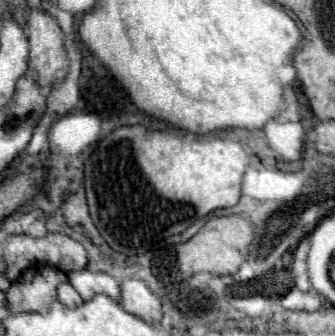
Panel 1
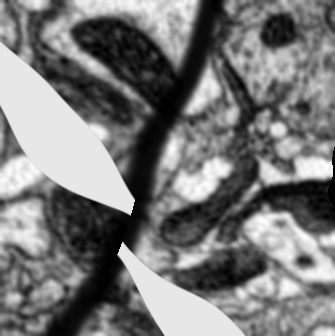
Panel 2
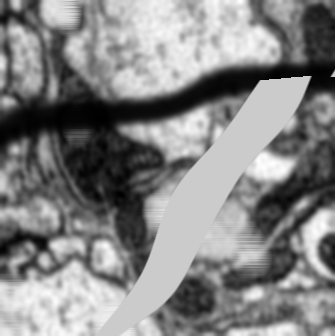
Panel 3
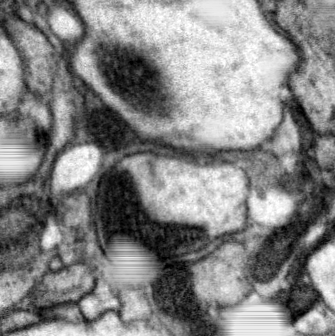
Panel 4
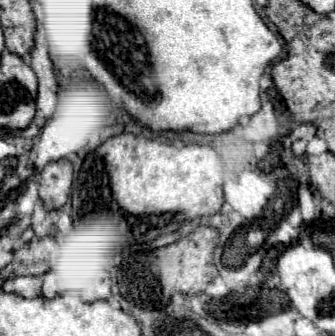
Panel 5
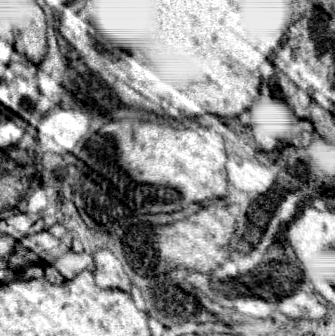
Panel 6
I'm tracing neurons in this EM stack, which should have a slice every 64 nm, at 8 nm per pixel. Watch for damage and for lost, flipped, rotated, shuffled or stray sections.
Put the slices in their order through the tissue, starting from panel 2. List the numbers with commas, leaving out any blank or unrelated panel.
2, 5, 4, 6, 3, 1

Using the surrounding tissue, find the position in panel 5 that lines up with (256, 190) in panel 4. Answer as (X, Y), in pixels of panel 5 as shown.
(232, 174)

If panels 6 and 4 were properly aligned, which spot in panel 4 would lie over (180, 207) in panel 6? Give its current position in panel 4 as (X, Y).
(205, 244)

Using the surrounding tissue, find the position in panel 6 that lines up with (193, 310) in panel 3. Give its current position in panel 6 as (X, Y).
(174, 308)

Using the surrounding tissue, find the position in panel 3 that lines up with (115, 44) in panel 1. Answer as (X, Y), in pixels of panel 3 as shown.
(99, 63)

